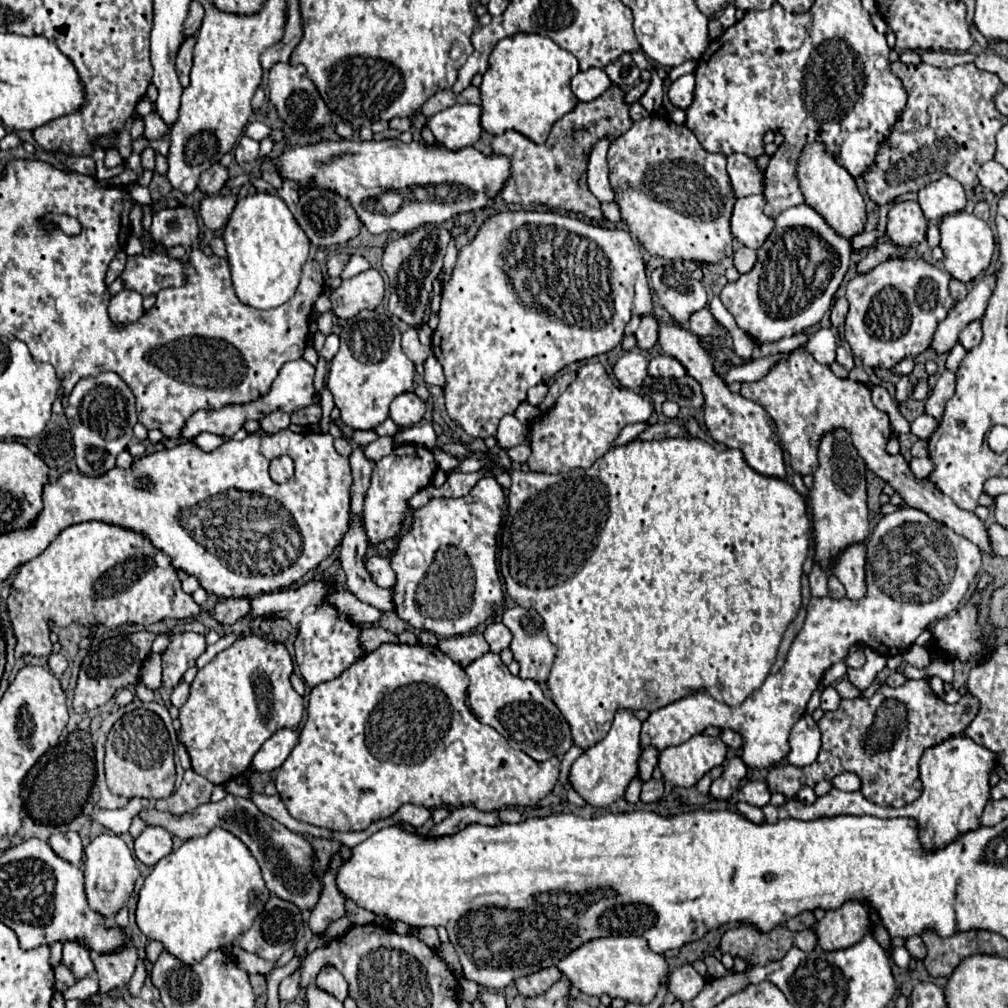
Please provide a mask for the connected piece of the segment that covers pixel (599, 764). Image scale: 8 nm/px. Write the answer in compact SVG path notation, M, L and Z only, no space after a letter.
M621 708L615 714L615 720L613 720L609 734L601 742L597 742L595 746L587 748L573 762L569 780L585 802L589 802L591 806L597 806L597 808L605 808L625 794L629 782L639 772L639 766L637 766L639 756L641 756L639 732L641 732L641 722L637 720L637 716L631 710Z

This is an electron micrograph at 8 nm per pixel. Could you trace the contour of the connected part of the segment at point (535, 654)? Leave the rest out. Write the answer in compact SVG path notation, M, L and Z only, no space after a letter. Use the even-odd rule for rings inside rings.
M513 606L503 610L501 622L513 634L509 648L521 666L519 676L545 682L555 658L555 646L547 638L541 616L535 610Z

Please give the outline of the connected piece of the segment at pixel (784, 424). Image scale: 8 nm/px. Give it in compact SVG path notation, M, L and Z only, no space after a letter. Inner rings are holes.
M797 348L783 362L779 362L763 380L743 382L741 396L761 404L769 412L777 426L781 448L791 454L793 472L801 476L813 474L817 470L819 438L835 428L845 428L851 432L853 444L865 460L867 468L879 478L883 478L903 498L907 506L923 510L933 520L943 522L959 536L977 544L983 554L993 554L987 528L975 516L975 512L957 508L957 504L953 504L953 500L949 500L949 496L945 496L931 480L917 480L909 470L909 462L903 456L889 456L885 452L889 440L885 434L889 434L891 430L889 416L873 404L871 390L865 384L853 382L849 378L837 378L829 366L815 362L815 358L805 352L805 348Z

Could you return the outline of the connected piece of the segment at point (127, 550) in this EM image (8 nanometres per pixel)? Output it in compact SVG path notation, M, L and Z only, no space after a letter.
M95 520L65 528L37 558L23 564L13 580L9 594L9 616L17 638L15 656L51 654L51 640L47 626L49 620L53 620L59 626L69 626L71 622L91 626L97 622L107 628L117 628L127 622L147 626L165 618L187 620L197 614L199 614L199 606L193 602L189 594L181 590L181 580L177 578L177 570L173 568L169 556L153 548L151 540L147 536L141 536L139 532L129 532L129 528L95 522Z

